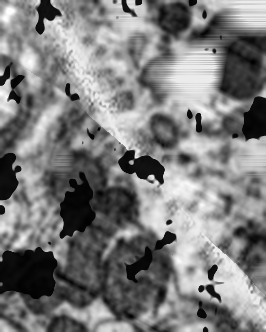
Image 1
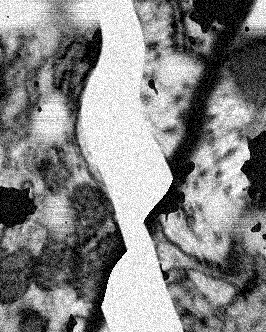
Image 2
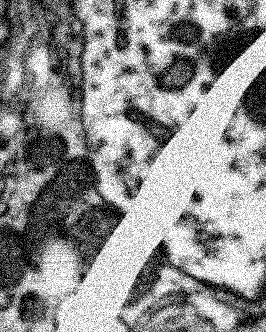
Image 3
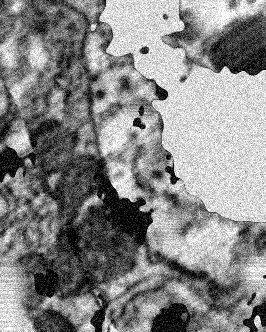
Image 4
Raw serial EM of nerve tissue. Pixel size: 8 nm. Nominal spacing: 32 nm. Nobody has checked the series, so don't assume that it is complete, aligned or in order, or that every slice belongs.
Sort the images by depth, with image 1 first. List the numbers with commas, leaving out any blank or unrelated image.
1, 4, 3, 2

